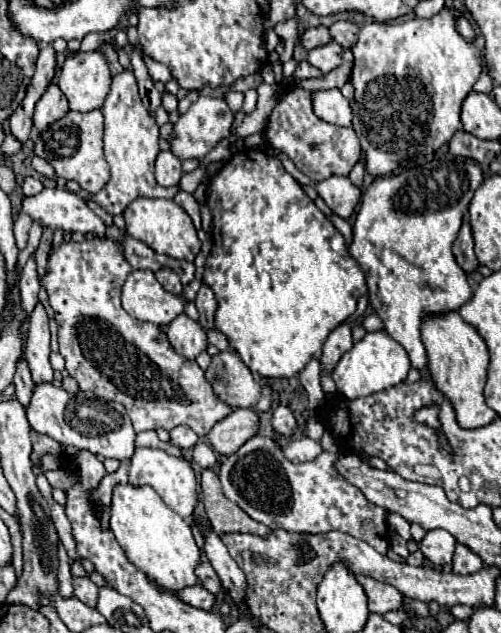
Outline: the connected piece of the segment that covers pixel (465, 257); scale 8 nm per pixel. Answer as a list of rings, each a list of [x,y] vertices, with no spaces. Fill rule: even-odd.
[[[463,218],[461,230],[459,230],[459,234],[457,234],[457,240],[453,242],[453,254],[455,254],[455,258],[457,258],[457,264],[459,264],[465,272],[477,270],[479,262],[477,262],[475,252],[473,252],[473,236],[471,236],[471,226],[469,226],[467,218]]]

